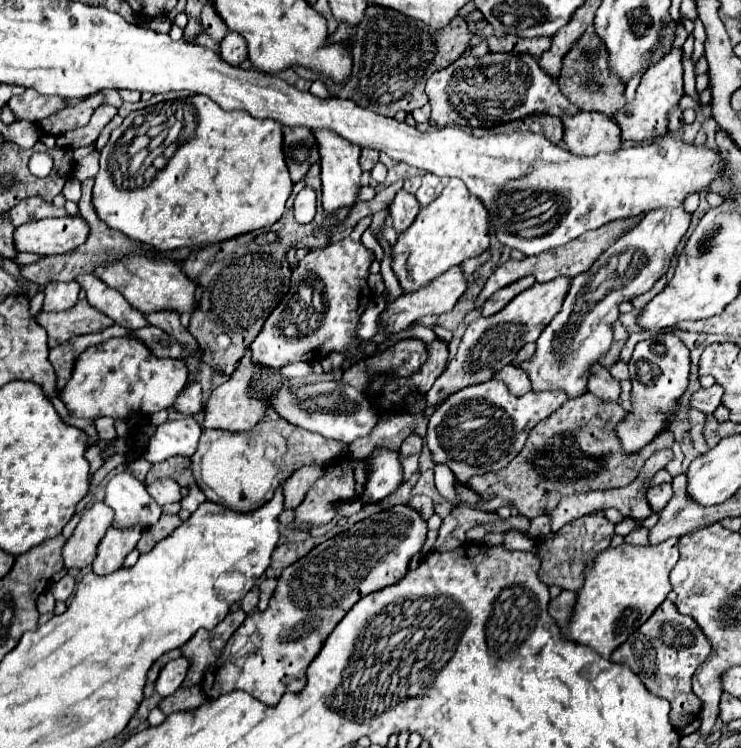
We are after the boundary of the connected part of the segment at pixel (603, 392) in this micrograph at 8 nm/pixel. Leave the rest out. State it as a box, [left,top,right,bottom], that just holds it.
[588,362,620,402]

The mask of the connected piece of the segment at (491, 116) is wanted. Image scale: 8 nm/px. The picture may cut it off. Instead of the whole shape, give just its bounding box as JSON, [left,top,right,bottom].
[426,52,578,128]

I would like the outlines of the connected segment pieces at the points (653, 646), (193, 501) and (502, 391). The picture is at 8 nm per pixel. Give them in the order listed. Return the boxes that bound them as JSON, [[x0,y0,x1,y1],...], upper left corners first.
[[610,600,710,728],[182,486,206,512],[426,380,566,484]]

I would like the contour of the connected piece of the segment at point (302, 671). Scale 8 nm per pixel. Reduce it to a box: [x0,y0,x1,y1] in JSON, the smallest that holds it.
[202,506,428,706]

